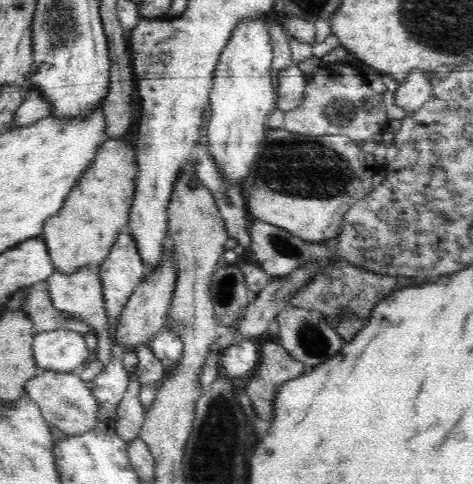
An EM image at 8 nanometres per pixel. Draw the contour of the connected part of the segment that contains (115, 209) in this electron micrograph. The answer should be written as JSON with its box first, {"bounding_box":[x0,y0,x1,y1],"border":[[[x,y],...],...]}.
{"bounding_box":[42,138,136,274],"border":[[[122,138],[105,140],[96,159],[78,178],[64,208],[44,224],[42,238],[55,271],[74,274],[84,266],[97,270],[106,260],[118,234],[128,227],[136,177],[136,148]]]}

